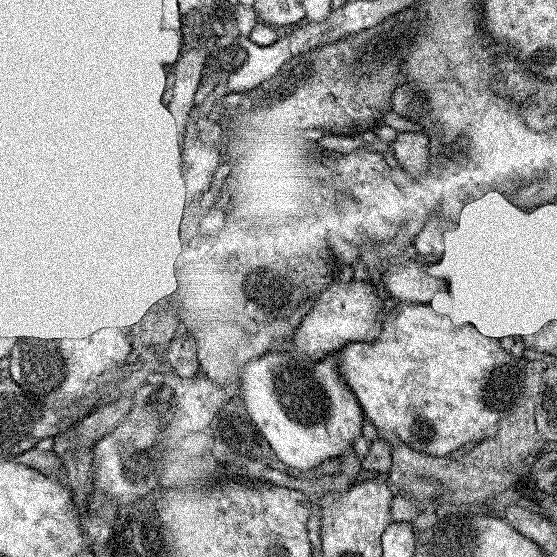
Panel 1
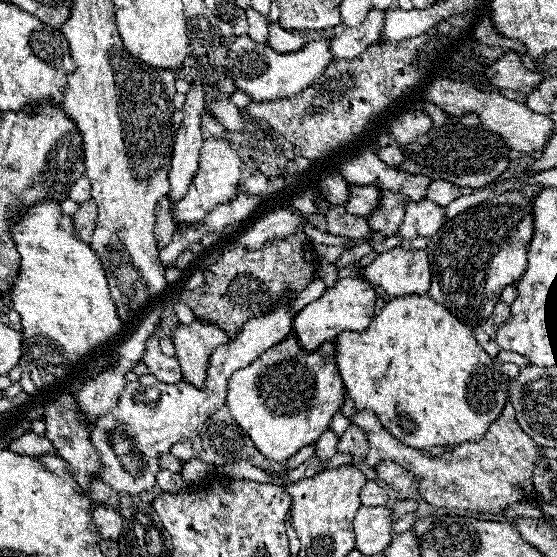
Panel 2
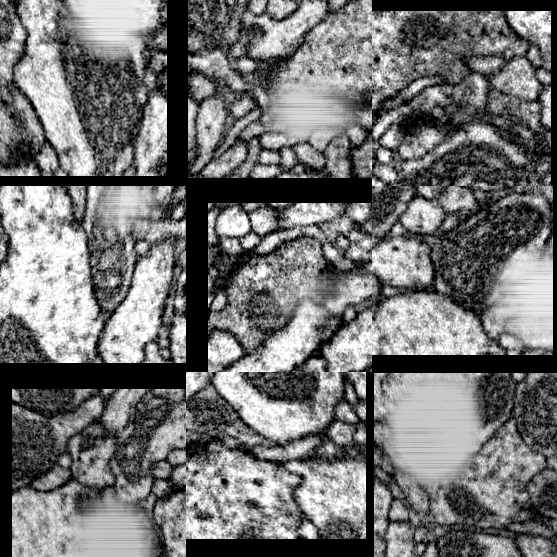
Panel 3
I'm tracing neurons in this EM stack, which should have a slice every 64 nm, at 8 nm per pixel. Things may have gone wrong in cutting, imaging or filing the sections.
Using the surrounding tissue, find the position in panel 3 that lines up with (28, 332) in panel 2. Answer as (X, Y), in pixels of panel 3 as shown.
(1, 320)

